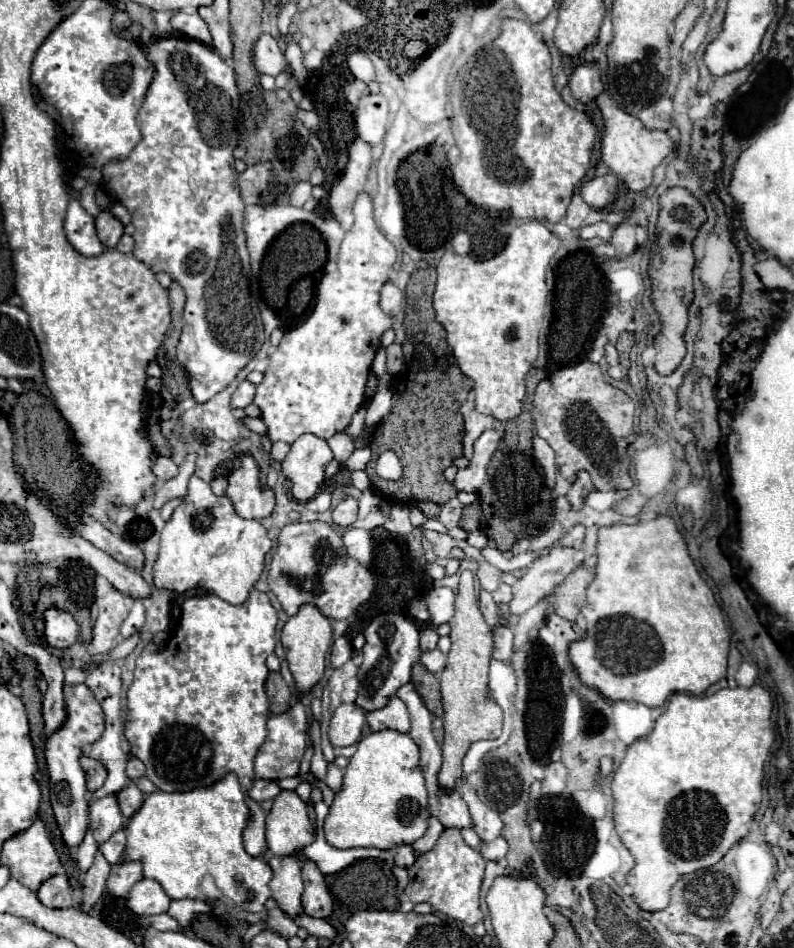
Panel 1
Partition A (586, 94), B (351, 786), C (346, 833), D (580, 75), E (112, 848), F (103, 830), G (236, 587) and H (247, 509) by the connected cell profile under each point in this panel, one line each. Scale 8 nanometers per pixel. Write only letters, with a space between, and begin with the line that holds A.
A D
B C
E
F
G
H

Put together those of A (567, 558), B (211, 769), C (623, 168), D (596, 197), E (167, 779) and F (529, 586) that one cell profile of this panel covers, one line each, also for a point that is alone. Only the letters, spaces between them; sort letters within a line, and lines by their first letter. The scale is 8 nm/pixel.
A F
B E
C
D

